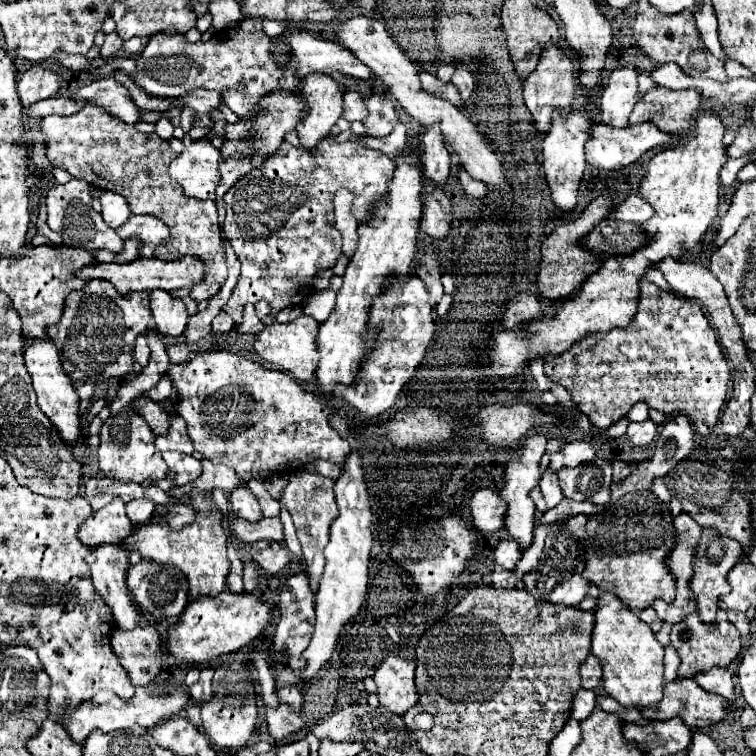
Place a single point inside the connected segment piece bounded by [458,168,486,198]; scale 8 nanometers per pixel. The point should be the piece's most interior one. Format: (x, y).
(472, 187)

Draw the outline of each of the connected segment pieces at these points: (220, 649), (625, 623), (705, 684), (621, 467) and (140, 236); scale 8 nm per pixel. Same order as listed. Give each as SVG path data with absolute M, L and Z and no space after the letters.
M224 590L216 598L196 598L188 602L184 614L178 618L176 626L170 628L168 650L174 658L184 662L210 662L222 654L236 652L260 638L272 622L272 606L252 594L232 594Z
M602 592L598 598L590 652L602 664L604 690L622 706L652 706L660 702L664 688L664 648L654 638L650 626L628 610L612 592Z
M712 668L712 670L708 670L708 672L700 674L700 676L696 674L694 680L706 692L720 694L728 702L728 706L736 708L734 702L736 702L738 694L736 694L736 688L734 688L734 682L732 682L732 674L726 668Z
M612 462L612 468L614 468L614 482L628 478L630 472L632 472L632 466L626 464L626 462Z
M132 214L120 228L116 228L118 236L124 240L140 240L140 256L152 258L154 256L154 248L160 246L160 242L168 236L168 228L162 226L162 222L158 218L152 216L136 216Z

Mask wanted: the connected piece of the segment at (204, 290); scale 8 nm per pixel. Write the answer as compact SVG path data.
M200 282L200 284L196 284L196 286L192 288L190 296L192 296L192 300L194 300L196 304L200 304L200 302L206 302L208 298L212 298L218 290L220 290L220 284L206 284L206 282Z

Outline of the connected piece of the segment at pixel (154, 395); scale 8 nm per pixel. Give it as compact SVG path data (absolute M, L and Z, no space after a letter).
M162 378L162 380L158 382L158 386L152 388L152 390L148 392L148 396L150 396L152 400L156 400L156 402L164 402L164 400L168 400L170 394L172 394L172 382L170 382L170 378L168 378L168 380Z

